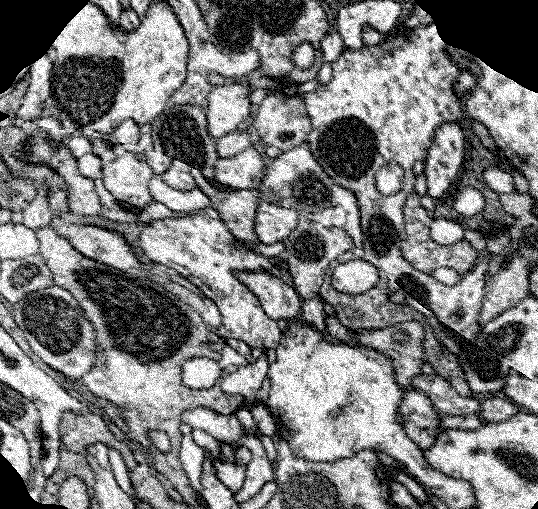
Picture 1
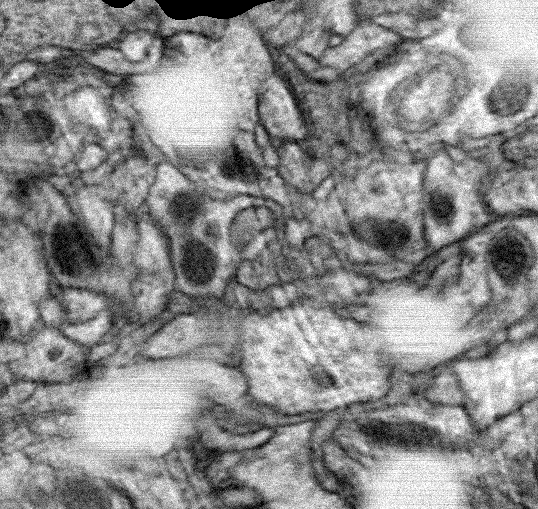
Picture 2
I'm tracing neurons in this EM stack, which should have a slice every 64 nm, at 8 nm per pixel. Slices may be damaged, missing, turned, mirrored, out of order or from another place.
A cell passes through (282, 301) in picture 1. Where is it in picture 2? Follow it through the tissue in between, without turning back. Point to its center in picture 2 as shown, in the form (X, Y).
(179, 336)

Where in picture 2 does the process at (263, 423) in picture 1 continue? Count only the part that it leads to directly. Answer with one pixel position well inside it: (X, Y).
(279, 467)

